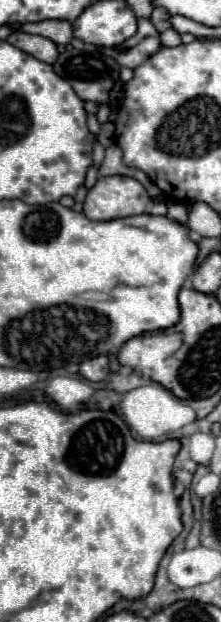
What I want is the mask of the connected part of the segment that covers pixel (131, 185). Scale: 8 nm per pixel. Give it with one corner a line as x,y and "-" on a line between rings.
104,176
84,200
84,214
90,220
116,220
146,210
150,196
146,188
126,176

